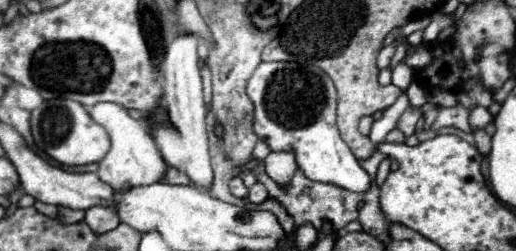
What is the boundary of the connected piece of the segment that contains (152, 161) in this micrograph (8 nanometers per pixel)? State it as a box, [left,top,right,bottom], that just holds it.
[90,103,168,191]

